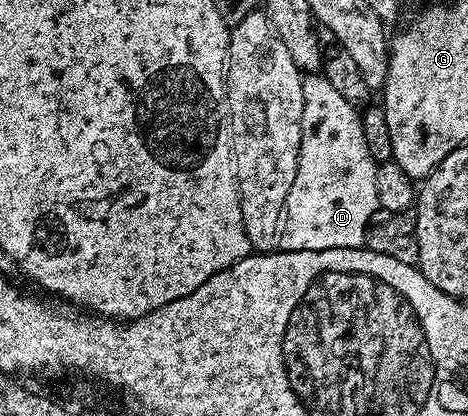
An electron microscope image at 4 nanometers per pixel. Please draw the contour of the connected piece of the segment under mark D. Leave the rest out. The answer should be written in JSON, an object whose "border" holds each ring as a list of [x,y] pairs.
{"border":[[[322,72],[307,73],[303,79],[303,118],[301,119],[301,143],[299,144],[299,162],[297,163],[297,175],[293,179],[293,187],[289,187],[287,196],[287,208],[281,221],[281,228],[277,234],[277,245],[284,253],[293,251],[325,251],[326,249],[357,249],[364,244],[367,235],[369,219],[379,208],[379,196],[377,195],[377,175],[375,174],[377,163],[369,155],[369,147],[365,143],[363,134],[363,118],[360,110],[349,103],[335,90],[333,83],[323,77]]]}

